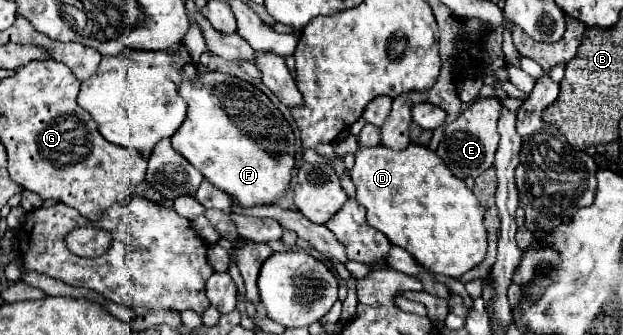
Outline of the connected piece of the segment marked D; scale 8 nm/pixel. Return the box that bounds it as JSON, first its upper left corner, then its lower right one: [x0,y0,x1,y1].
[352,143,484,277]

